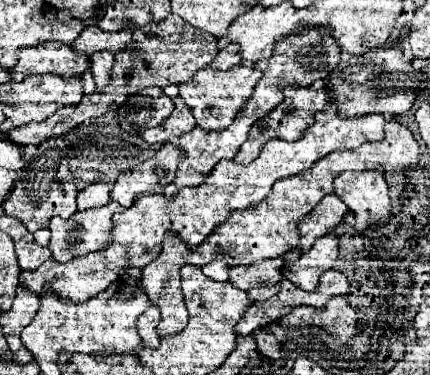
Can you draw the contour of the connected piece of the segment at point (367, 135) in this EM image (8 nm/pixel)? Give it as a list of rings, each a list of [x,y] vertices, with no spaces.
[[[327,104],[325,110],[321,110],[315,118],[315,124],[305,130],[305,134],[295,142],[285,140],[269,140],[259,158],[251,164],[243,166],[233,160],[219,162],[209,178],[197,186],[197,188],[183,188],[175,198],[165,198],[161,194],[147,194],[139,198],[131,208],[123,210],[121,214],[113,216],[113,242],[99,252],[91,252],[87,256],[77,256],[65,264],[49,258],[43,262],[37,270],[21,272],[19,284],[31,290],[33,294],[53,292],[59,298],[67,298],[71,302],[85,302],[93,298],[95,294],[103,292],[111,282],[119,278],[119,272],[125,266],[143,268],[151,263],[158,255],[154,252],[161,250],[163,234],[165,232],[177,232],[179,238],[189,246],[199,246],[225,218],[229,218],[235,210],[245,210],[249,206],[259,204],[269,194],[271,186],[281,180],[289,178],[293,174],[299,174],[303,170],[309,170],[317,158],[323,158],[325,154],[333,150],[353,150],[359,148],[365,142],[381,140],[383,138],[383,124],[385,118],[381,114],[367,114],[367,116],[353,116],[353,118],[341,118],[337,104]]]

